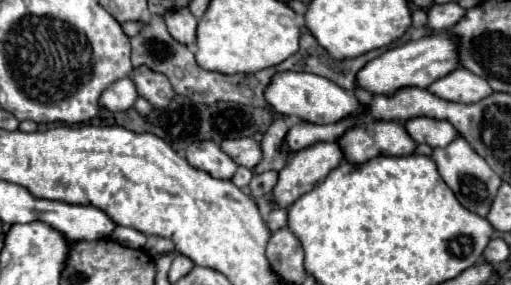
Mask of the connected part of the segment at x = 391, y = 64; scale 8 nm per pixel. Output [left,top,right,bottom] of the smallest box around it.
[355,32,459,96]

